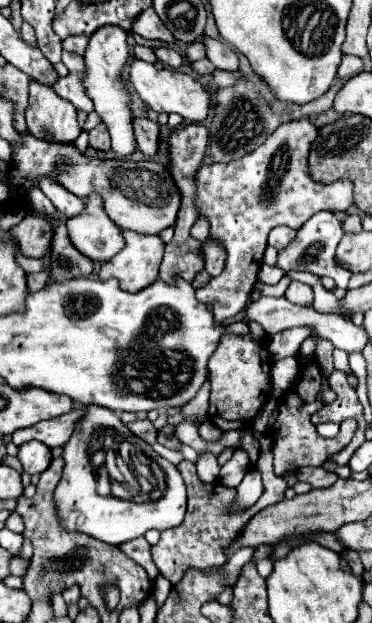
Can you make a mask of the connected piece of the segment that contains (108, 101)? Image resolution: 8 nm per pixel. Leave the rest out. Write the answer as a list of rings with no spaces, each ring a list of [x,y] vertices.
[[[104,26],[98,28],[88,42],[86,54],[84,54],[84,62],[86,62],[86,92],[94,102],[94,110],[100,114],[102,122],[108,126],[108,132],[112,136],[112,150],[122,154],[122,156],[130,156],[136,150],[136,142],[134,142],[134,134],[132,134],[132,112],[130,112],[130,96],[124,88],[124,84],[120,84],[120,72],[122,66],[128,62],[128,34],[122,28],[112,28],[112,26]]]

